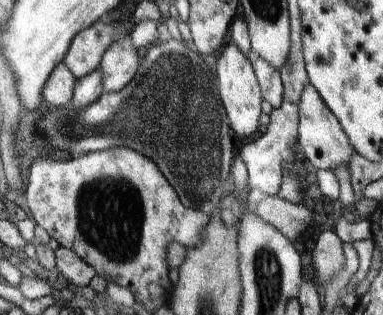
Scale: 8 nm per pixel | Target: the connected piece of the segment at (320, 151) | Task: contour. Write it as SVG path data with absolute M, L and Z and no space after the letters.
M311 84L304 88L298 104L298 144L300 150L306 156L308 164L315 169L329 171L337 167L347 165L354 156L355 149L341 128L335 115L327 108L315 87Z

